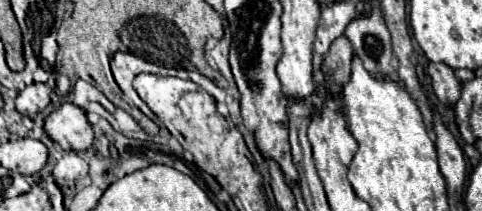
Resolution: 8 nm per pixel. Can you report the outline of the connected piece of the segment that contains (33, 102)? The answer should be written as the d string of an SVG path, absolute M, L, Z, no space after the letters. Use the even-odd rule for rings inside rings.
M30 84L26 86L18 98L16 98L16 110L22 116L34 118L38 112L42 112L50 104L50 88L46 84Z

